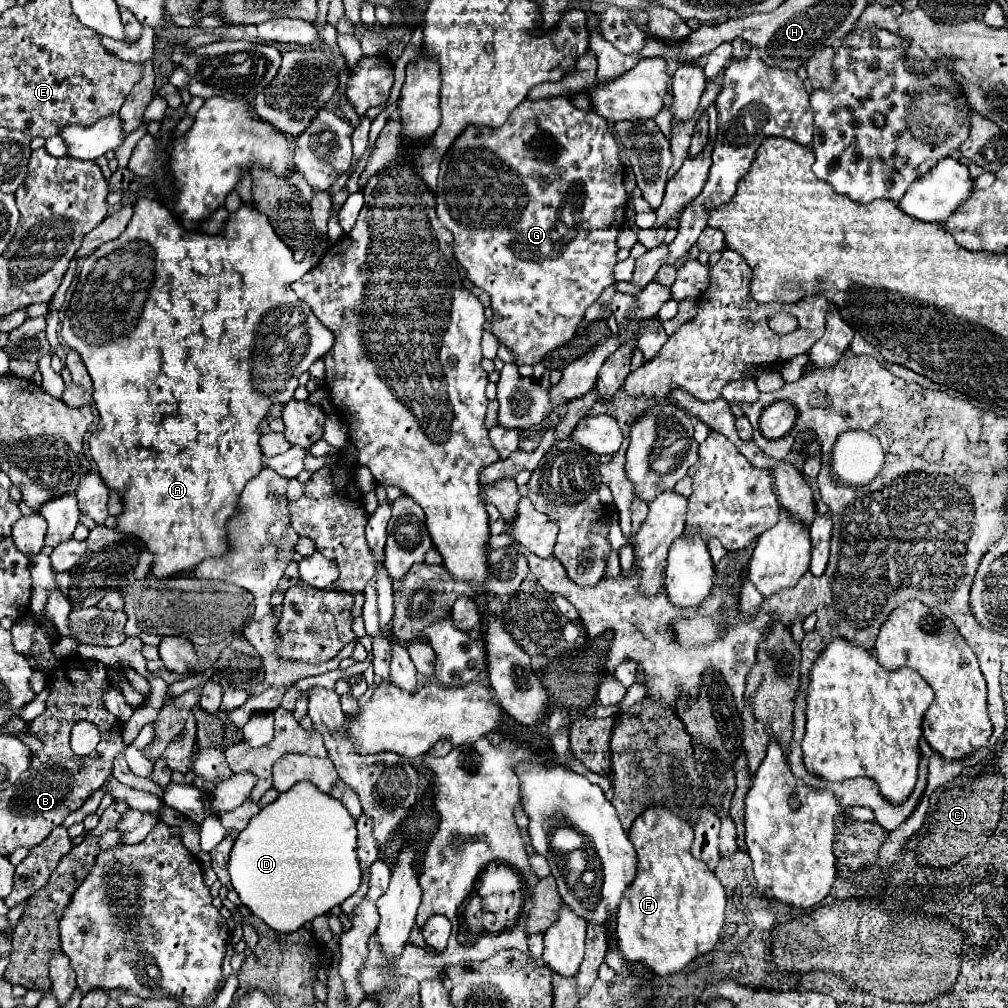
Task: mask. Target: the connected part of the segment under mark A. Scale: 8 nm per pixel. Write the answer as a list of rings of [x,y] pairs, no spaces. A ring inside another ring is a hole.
[[[139,198],[133,202],[133,218],[119,238],[103,244],[93,254],[83,258],[79,282],[61,324],[61,336],[71,350],[79,352],[93,380],[93,400],[101,420],[91,432],[89,450],[105,484],[117,490],[123,498],[123,512],[119,516],[117,530],[131,532],[147,544],[147,548],[155,554],[155,562],[151,566],[155,576],[177,576],[179,572],[191,572],[201,560],[221,556],[227,550],[225,522],[233,514],[237,498],[249,478],[263,470],[257,424],[261,418],[265,418],[271,404],[289,402],[293,398],[293,390],[297,388],[299,376],[331,350],[335,340],[331,330],[325,328],[309,306],[305,306],[291,290],[291,284],[315,268],[317,262],[319,260],[315,254],[303,258],[303,262],[295,262],[291,248],[285,246],[275,234],[273,226],[269,226],[269,218],[249,202],[241,202],[239,210],[229,216],[223,230],[211,236],[197,230],[185,230],[163,202],[149,198]]]

